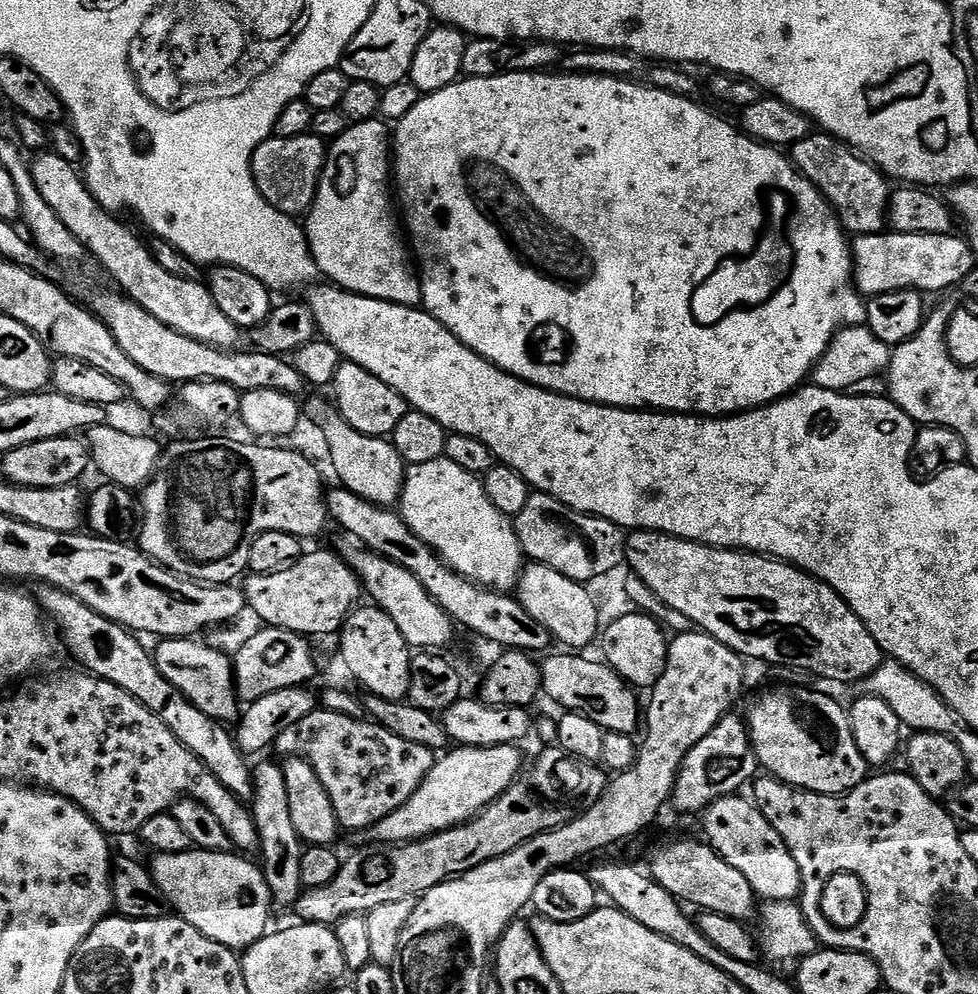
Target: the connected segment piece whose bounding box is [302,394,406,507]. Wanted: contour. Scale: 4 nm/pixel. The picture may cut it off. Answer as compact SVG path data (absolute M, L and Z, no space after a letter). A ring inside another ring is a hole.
M320 394L314 395L307 403L303 403L302 410L305 419L309 419L320 430L341 487L380 507L393 507L400 499L406 471L404 460L396 448L385 437L363 435L354 430L329 399L327 401Z

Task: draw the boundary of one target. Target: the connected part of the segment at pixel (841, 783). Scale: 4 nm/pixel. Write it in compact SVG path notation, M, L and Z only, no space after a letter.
M776 686L773 692L761 691L752 709L746 715L748 738L756 752L756 763L767 775L792 788L802 788L805 792L821 792L824 796L842 796L852 788L857 788L869 775L870 766L862 758L854 742L852 727L848 721L845 705L840 705L832 696L824 692L811 692L808 686Z

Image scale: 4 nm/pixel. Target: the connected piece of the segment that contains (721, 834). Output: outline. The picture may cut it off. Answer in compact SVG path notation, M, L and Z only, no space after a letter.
M733 794L715 800L702 813L704 832L707 843L734 870L739 870L750 882L761 901L774 900L795 901L800 894L800 867L790 854L790 850L782 842L778 830L766 822L766 818L755 806L751 799Z

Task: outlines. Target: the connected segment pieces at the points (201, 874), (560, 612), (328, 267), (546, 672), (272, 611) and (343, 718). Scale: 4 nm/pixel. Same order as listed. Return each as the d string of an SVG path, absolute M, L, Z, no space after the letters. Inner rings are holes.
M235 851L162 852L151 858L152 877L171 911L206 938L233 950L245 950L269 931L268 911L274 907L259 863L251 864L251 859Z
M528 562L521 571L520 581L516 583L514 596L526 614L538 622L538 626L546 626L553 641L561 640L568 650L584 650L595 636L597 639L602 628L596 600L584 588L587 587L581 581L566 578L566 574L558 574L558 570L550 566Z
M377 118L367 120L361 124L352 124L342 135L327 145L328 157L324 160L324 169L320 175L320 185L316 191L316 197L311 208L306 213L306 235L308 238L308 248L312 251L312 256L316 260L316 265L320 267L321 273L329 276L333 285L339 286L345 292L357 292L360 296L369 296L375 300L385 300L391 304L401 304L407 308L417 307L421 303L420 299L420 278L414 271L413 261L410 259L409 249L406 247L405 237L402 235L402 224L398 219L397 209L394 207L394 196L388 193L390 188L390 128L385 121Z
M584 654L564 655L568 656L549 655L549 660L539 665L543 695L561 704L564 712L582 714L590 718L590 722L598 722L605 732L621 732L632 736L635 728L642 724L642 704L636 701L637 693L624 683L615 670L599 659L587 660Z
M305 551L289 568L270 574L245 575L242 591L247 611L253 612L261 625L281 628L305 638L335 637L362 600L362 585L356 573L332 552Z
M317 710L306 714L302 722L294 722L287 730L282 730L278 748L288 752L289 757L303 758L314 766L322 786L330 794L330 802L336 811L336 818L341 829L373 828L382 818L386 818L394 810L398 810L422 786L426 774L436 765L437 753L426 746L417 746L415 742L406 742L406 738L398 738L398 734L390 734L381 724L368 718L355 720L346 714Z

